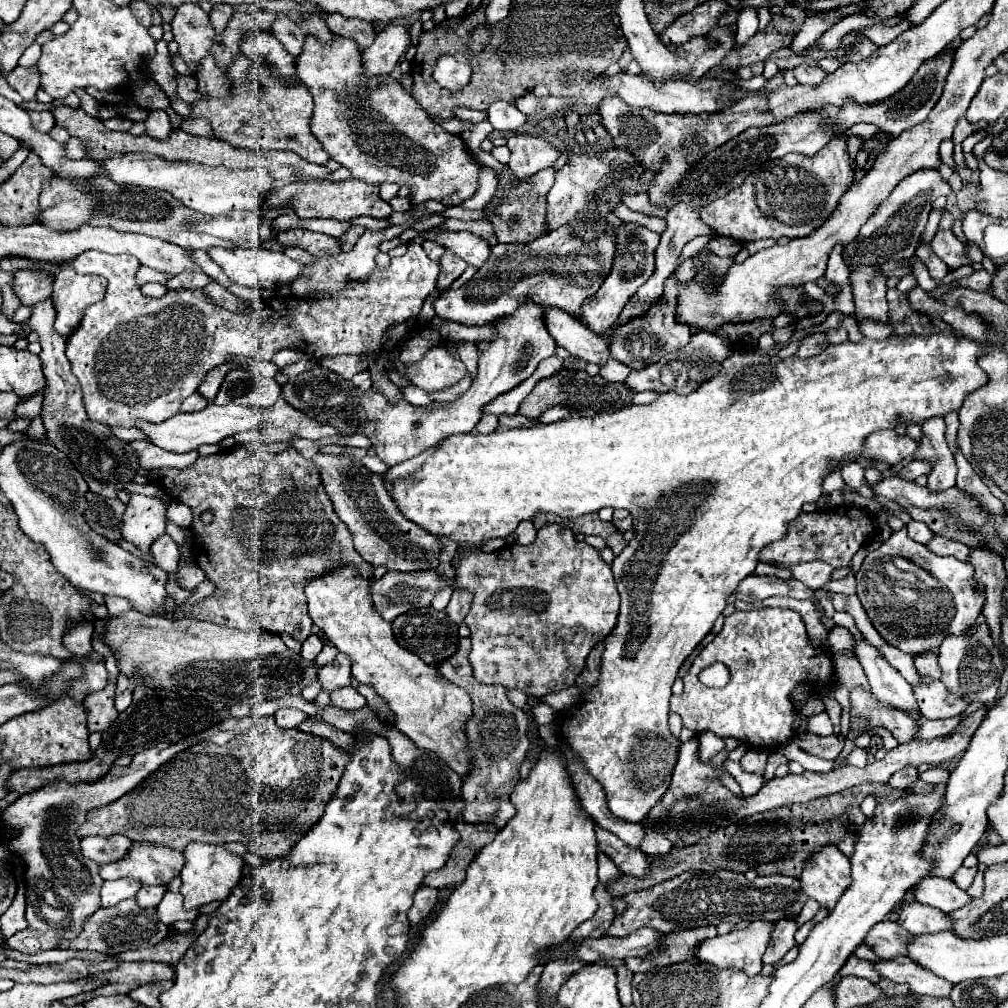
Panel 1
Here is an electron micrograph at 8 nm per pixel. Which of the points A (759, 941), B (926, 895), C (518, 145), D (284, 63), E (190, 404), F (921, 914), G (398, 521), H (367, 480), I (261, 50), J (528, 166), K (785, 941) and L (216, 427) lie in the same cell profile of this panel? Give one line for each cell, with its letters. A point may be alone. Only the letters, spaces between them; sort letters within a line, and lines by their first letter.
A
B
C J
D I
E
F
G H
K
L

